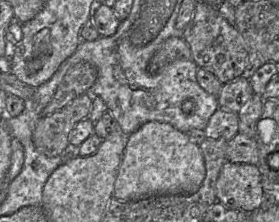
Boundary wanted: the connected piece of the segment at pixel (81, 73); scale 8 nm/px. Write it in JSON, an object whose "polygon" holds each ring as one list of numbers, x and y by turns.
{"polygon":[[80,62,68,69,58,85,51,102,43,109,42,117,61,109,76,97,89,93,97,79,97,69,88,62]]}

